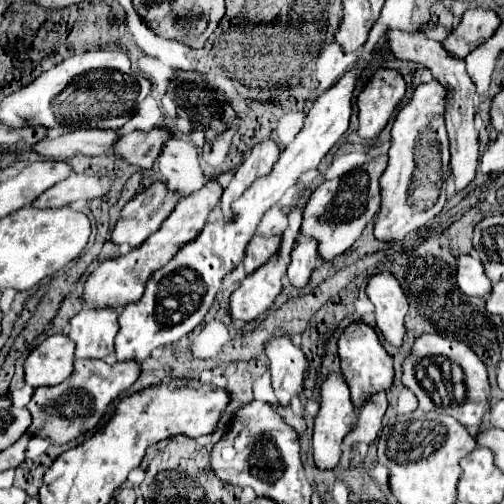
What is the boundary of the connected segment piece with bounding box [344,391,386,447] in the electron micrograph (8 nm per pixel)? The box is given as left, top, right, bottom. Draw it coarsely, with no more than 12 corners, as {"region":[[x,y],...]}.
{"region":[[370,395],[358,407],[358,423],[344,443],[372,443],[382,427],[386,395]]}

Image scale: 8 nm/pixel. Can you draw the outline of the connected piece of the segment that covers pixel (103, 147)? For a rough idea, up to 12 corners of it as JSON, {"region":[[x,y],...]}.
{"region":[[76,129],[46,139],[36,151],[50,159],[104,155],[120,131]]}

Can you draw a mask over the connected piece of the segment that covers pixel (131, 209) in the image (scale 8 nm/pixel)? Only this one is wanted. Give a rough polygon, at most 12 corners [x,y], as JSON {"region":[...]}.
{"region":[[152,181],[122,209],[112,241],[138,247],[180,193]]}

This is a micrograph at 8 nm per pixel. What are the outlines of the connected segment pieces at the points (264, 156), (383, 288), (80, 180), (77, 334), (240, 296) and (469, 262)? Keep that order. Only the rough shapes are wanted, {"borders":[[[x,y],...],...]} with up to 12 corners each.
{"borders":[[[276,141],[258,143],[222,193],[224,219],[232,219],[232,201],[256,177],[270,173],[280,155]],[[388,271],[372,275],[366,295],[388,343],[400,347],[408,301]],[[72,173],[32,205],[56,209],[78,199],[104,197],[110,187],[96,175]],[[84,307],[70,319],[76,359],[114,351],[114,307]],[[312,189],[288,213],[280,251],[240,281],[232,319],[252,321],[282,289],[288,259]],[[456,255],[456,281],[466,295],[492,289],[480,259]]]}

